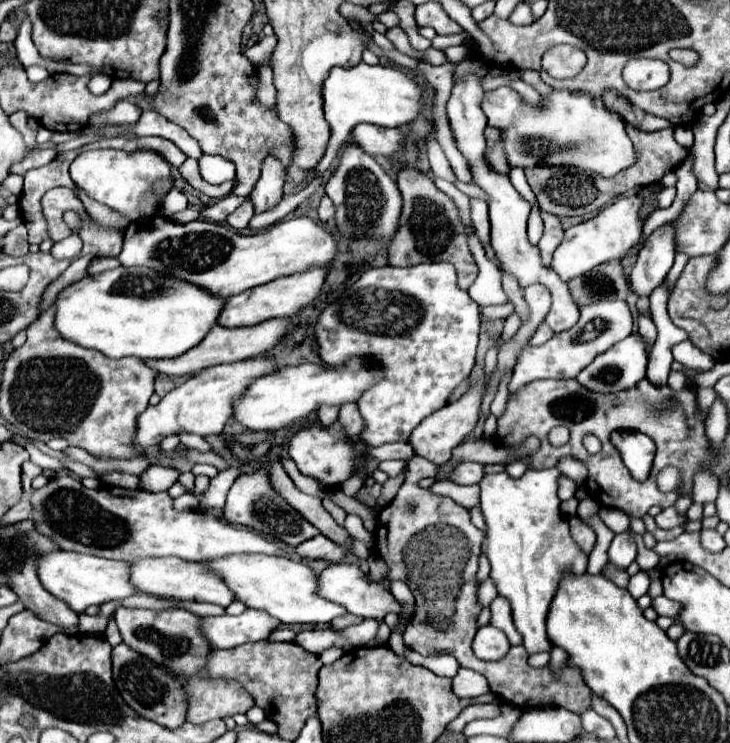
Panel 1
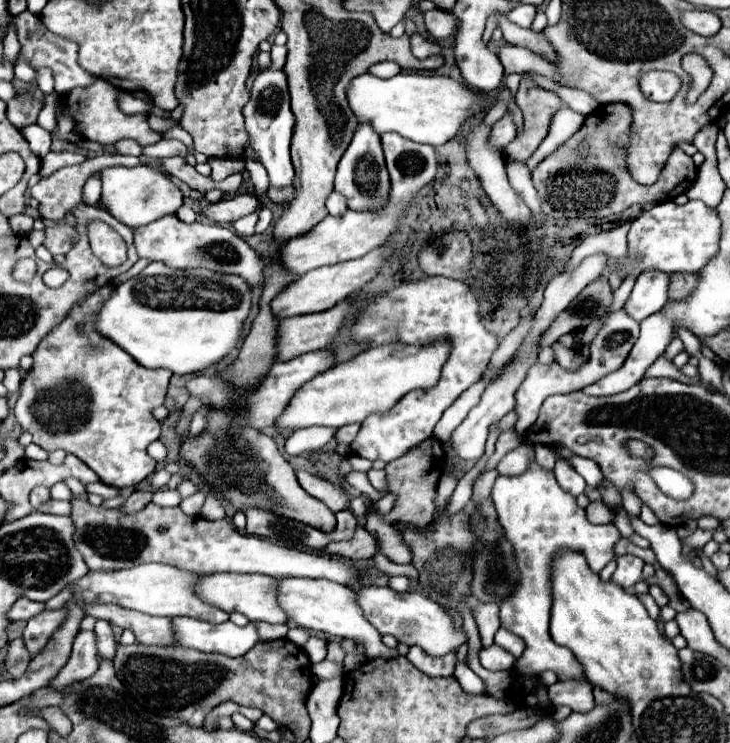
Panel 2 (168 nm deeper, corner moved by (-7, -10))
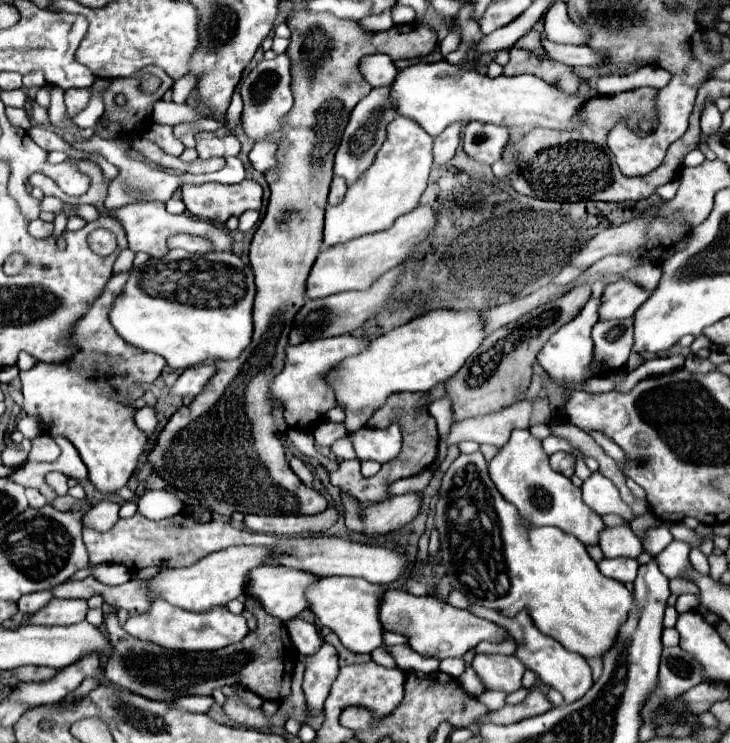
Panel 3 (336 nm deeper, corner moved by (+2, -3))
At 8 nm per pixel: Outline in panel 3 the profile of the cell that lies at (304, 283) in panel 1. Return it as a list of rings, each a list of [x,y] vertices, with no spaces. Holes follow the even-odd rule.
[[[418,206],[412,212],[400,216],[392,228],[360,236],[348,244],[338,244],[332,248],[326,248],[316,258],[316,264],[310,270],[308,284],[306,284],[306,296],[308,298],[324,298],[336,292],[344,290],[364,290],[368,288],[376,278],[380,278],[390,268],[398,266],[412,248],[428,236],[428,232],[434,226],[434,214],[428,206]]]

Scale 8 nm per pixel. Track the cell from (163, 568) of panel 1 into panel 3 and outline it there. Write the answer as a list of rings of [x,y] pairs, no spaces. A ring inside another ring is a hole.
[[[260,566],[254,568],[252,572],[248,572],[248,588],[246,588],[246,596],[252,600],[260,600],[262,608],[280,618],[282,622],[292,620],[296,614],[300,614],[304,608],[308,608],[308,602],[304,598],[304,590],[314,584],[318,580],[318,576],[308,574],[308,572],[300,572],[300,570],[292,570],[292,568],[284,568],[284,566]]]

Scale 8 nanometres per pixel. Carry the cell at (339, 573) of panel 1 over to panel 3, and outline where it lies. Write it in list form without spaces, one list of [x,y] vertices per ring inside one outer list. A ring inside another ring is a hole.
[[[388,588],[380,600],[378,618],[384,630],[396,632],[408,638],[408,646],[420,656],[436,656],[438,660],[450,656],[464,656],[482,640],[502,640],[504,630],[484,618],[474,616],[468,610],[458,610],[448,602],[442,602],[434,596],[414,596],[400,588]]]

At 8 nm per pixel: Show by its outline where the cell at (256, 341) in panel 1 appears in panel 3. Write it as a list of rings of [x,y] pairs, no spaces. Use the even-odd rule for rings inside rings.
[[[392,268],[390,272],[380,276],[380,280],[376,280],[368,290],[352,290],[352,292],[332,294],[332,296],[326,296],[320,300],[308,300],[304,304],[304,308],[300,308],[300,312],[296,314],[296,320],[294,320],[294,326],[290,332],[290,344],[302,344],[304,340],[316,340],[322,336],[324,338],[342,336],[342,334],[352,334],[352,332],[360,330],[368,318],[374,318],[382,310],[400,272],[402,272],[402,268]]]

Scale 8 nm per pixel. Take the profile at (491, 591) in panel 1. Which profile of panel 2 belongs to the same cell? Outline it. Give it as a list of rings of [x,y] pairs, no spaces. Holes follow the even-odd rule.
[[[477,603],[477,605],[473,605],[471,613],[473,613],[475,623],[479,627],[483,647],[493,645],[493,637],[495,637],[497,629],[499,629],[499,607],[493,605],[493,603],[485,603],[485,605]]]

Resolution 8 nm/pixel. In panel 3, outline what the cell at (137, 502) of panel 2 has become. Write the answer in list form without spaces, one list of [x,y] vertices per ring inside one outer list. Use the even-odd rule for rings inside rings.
[[[104,500],[104,502],[98,502],[96,506],[92,506],[90,512],[82,518],[82,522],[88,522],[90,528],[106,530],[106,528],[112,528],[112,524],[118,520],[118,510],[120,510],[118,502]]]

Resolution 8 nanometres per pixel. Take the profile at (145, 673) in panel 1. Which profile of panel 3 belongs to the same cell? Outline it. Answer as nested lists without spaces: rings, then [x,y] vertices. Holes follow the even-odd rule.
[[[246,600],[244,608],[258,618],[258,628],[242,642],[220,648],[216,652],[176,652],[170,648],[160,648],[152,642],[136,640],[124,632],[124,628],[118,624],[116,610],[112,610],[106,620],[106,630],[112,644],[116,644],[116,656],[106,662],[104,672],[110,682],[148,700],[160,702],[172,702],[180,696],[212,696],[216,688],[234,684],[240,684],[242,688],[258,694],[262,700],[286,700],[290,696],[290,680],[296,662],[296,650],[288,630],[282,620],[266,614],[264,608],[254,600]]]

